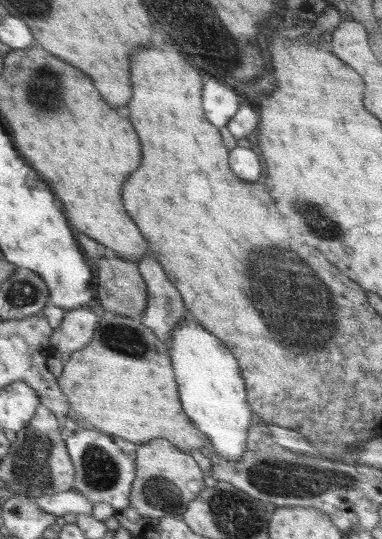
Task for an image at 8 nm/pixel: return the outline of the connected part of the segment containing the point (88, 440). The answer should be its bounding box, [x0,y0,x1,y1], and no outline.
[65,425,137,513]

